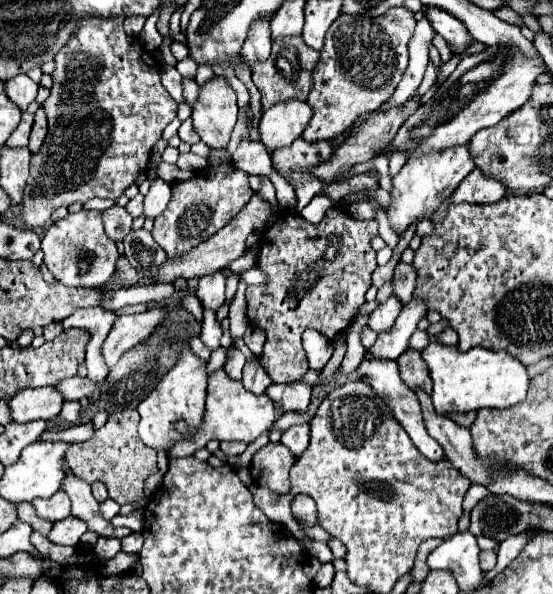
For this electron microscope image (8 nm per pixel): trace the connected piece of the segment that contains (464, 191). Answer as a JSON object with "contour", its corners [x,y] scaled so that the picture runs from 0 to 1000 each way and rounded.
{"contour":[[[859,281],[841,298],[841,308],[834,308],[834,315],[826,315],[819,328],[783,362],[783,372],[797,372],[816,342],[837,342],[837,338],[841,342],[899,342],[899,335],[913,332],[913,325],[917,325],[917,311],[910,305],[899,305],[899,298],[888,298]]]}

